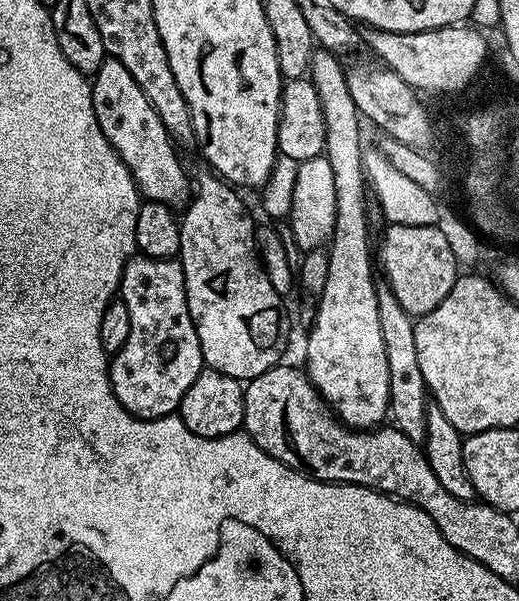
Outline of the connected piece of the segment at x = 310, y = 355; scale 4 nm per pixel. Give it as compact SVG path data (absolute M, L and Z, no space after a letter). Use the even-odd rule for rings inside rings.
M315 48L311 51L311 61L309 63L309 77L313 88L317 88L317 96L321 100L321 112L325 120L325 132L327 133L327 145L325 147L325 157L329 160L329 168L333 168L333 188L335 189L335 227L331 233L331 241L327 250L327 259L329 260L329 277L325 279L325 288L317 296L316 316L315 321L309 327L311 335L307 338L307 366L305 365L305 373L318 390L319 395L323 397L323 401L331 407L336 418L345 426L352 428L375 428L380 425L388 417L390 404L390 376L389 376L389 361L386 359L384 337L381 336L381 323L378 316L377 308L377 278L371 275L371 258L373 262L373 246L367 240L367 204L365 202L365 175L363 172L363 155L365 153L365 145L359 139L359 122L361 123L361 115L357 104L353 104L353 96L349 96L349 84L347 83L347 75L345 73L344 63L339 63L340 55L333 50L324 50Z

